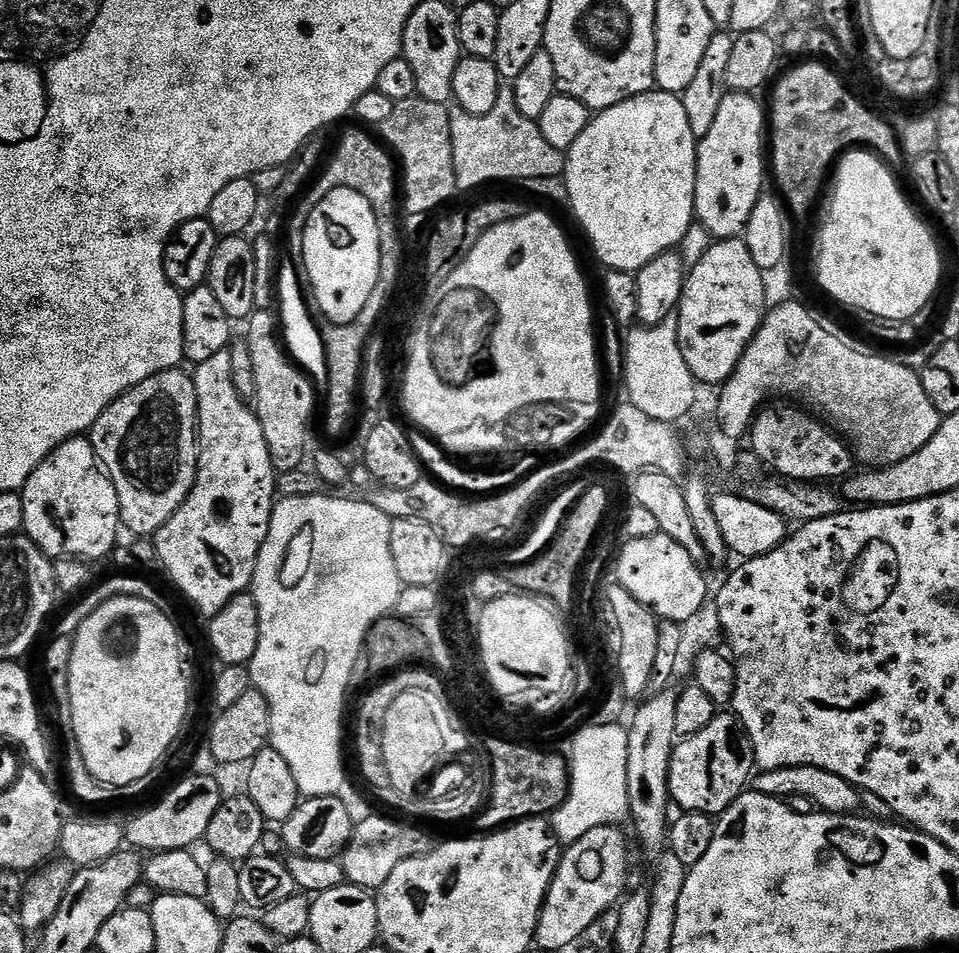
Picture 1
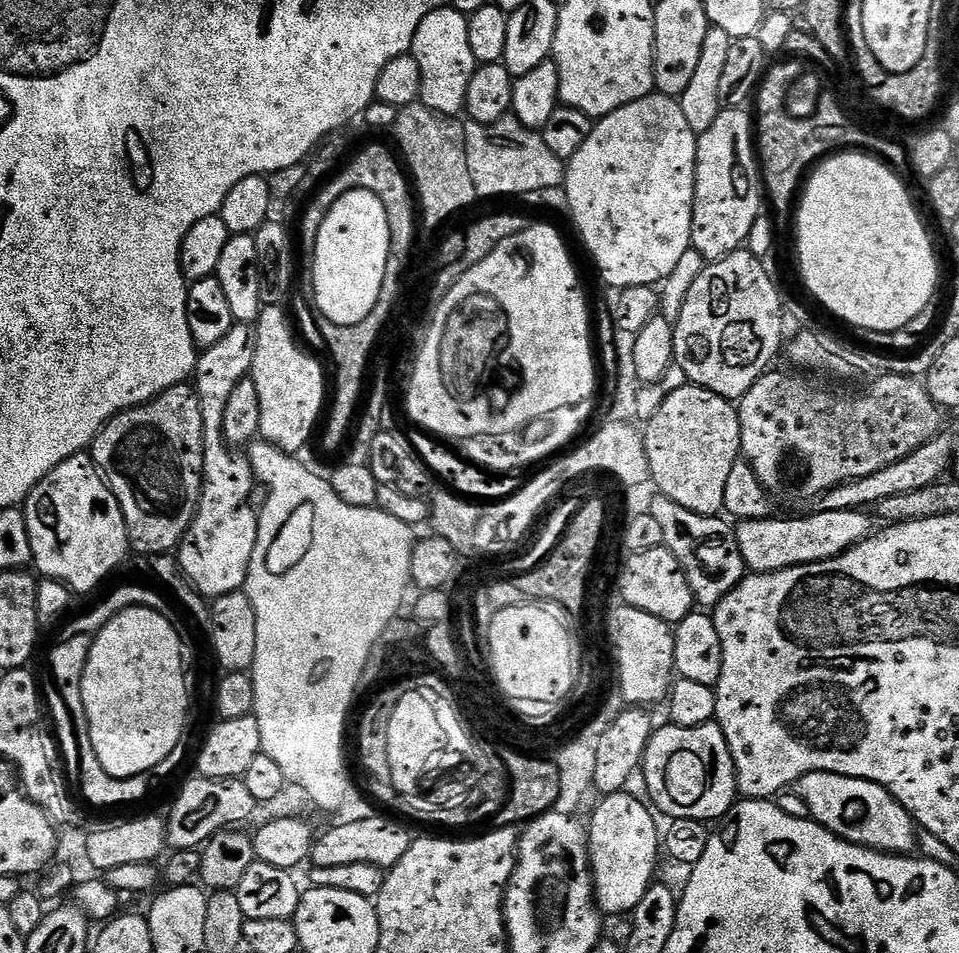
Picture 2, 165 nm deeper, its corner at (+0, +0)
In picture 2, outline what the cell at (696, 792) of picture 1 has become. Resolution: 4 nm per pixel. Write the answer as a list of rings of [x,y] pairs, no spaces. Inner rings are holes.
[[[669,723],[668,728],[657,727],[652,733],[652,741],[644,755],[642,777],[648,792],[652,795],[651,803],[661,808],[673,821],[678,819],[696,819],[713,822],[719,816],[727,817],[738,800],[738,777],[736,759],[732,757],[732,746],[728,742],[719,723],[703,724],[693,728],[679,728]]]

